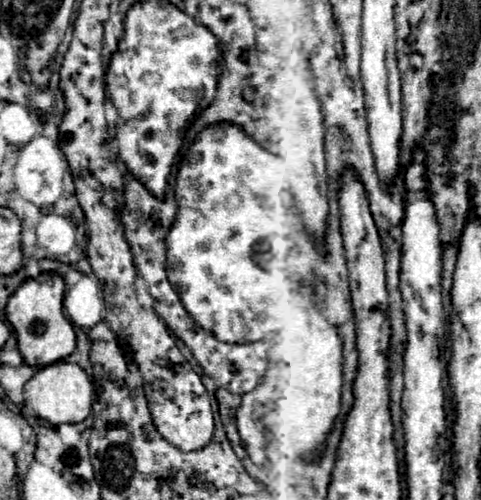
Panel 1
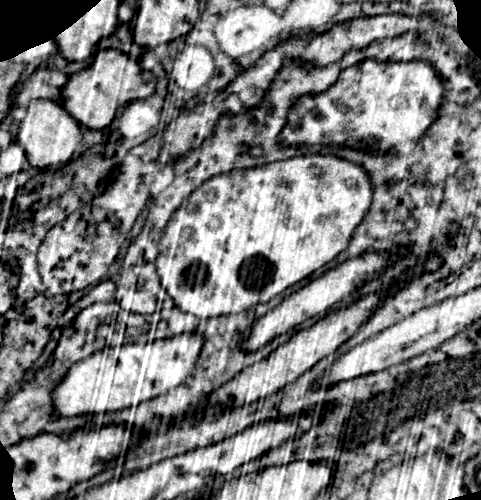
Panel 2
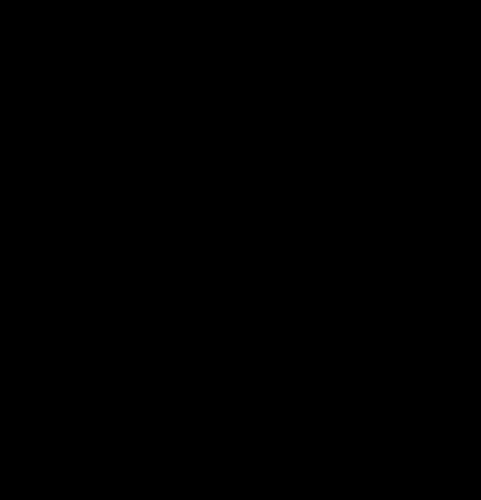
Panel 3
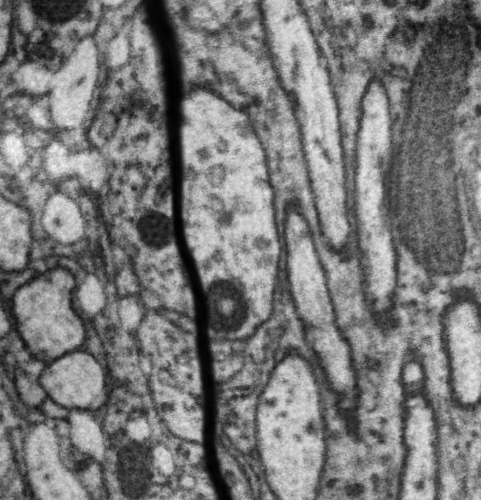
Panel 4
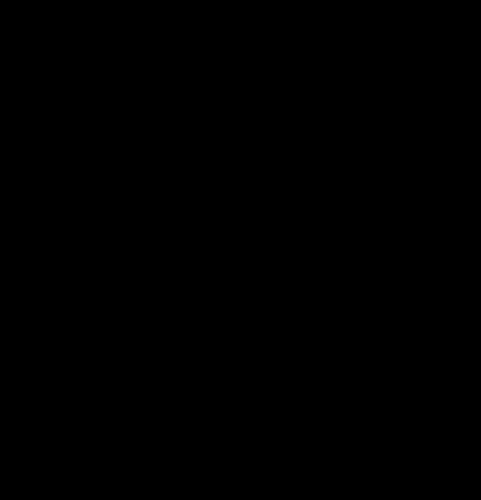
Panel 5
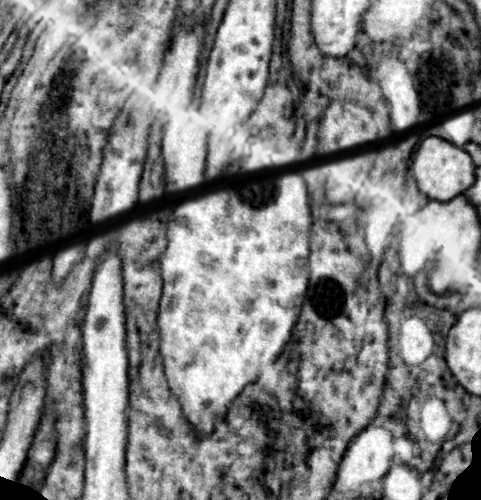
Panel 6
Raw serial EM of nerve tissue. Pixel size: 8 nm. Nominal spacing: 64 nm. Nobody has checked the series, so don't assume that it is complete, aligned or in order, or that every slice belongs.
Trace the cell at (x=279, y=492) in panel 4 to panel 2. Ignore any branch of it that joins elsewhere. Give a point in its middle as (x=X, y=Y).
(x=115, y=379)

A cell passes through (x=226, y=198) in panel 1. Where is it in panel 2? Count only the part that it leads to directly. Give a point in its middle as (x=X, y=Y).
(x=239, y=241)

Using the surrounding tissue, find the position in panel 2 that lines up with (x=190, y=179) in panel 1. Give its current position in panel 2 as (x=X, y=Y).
(x=295, y=173)

